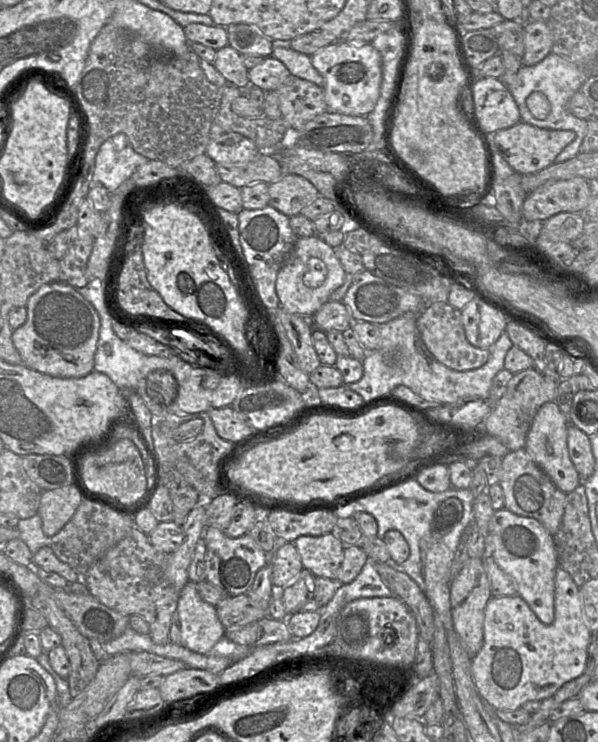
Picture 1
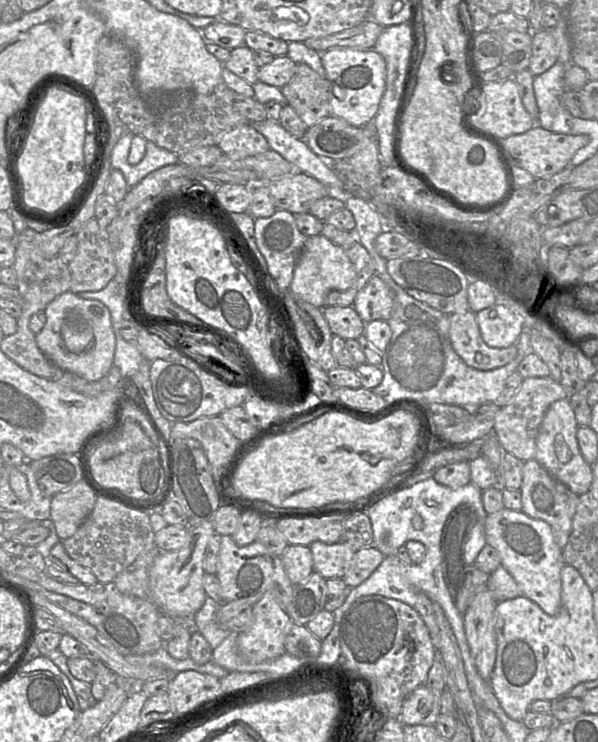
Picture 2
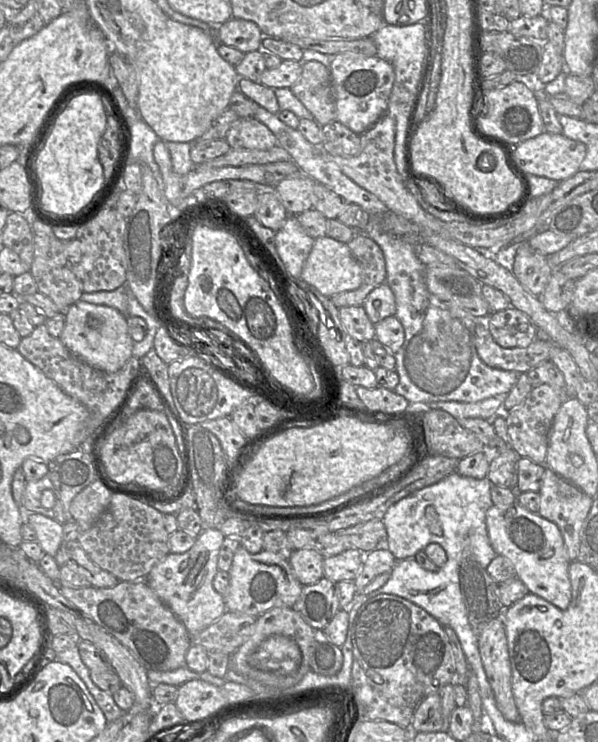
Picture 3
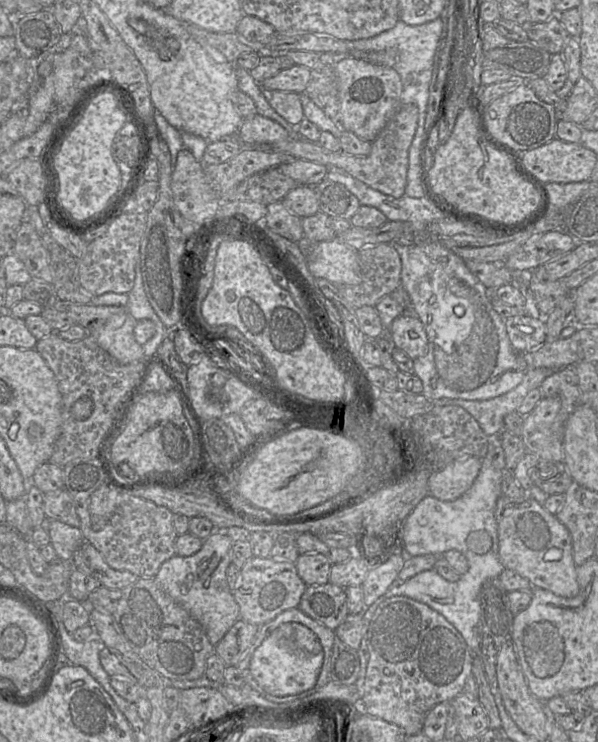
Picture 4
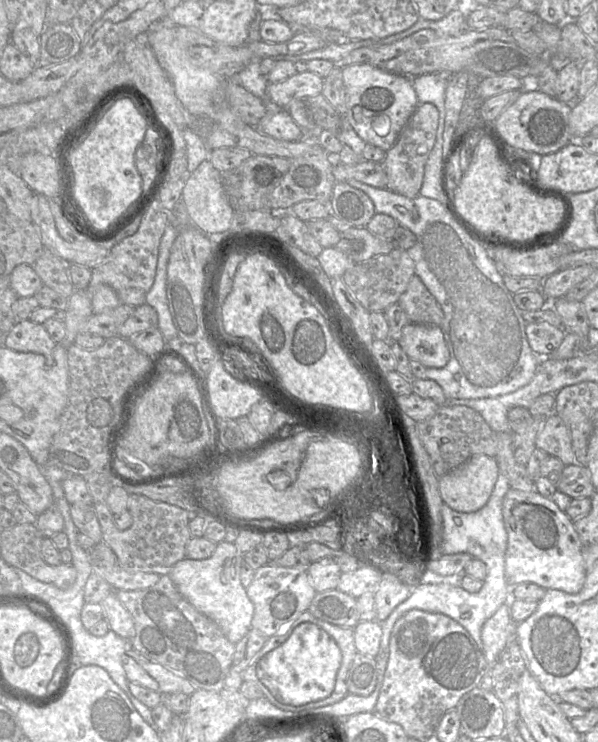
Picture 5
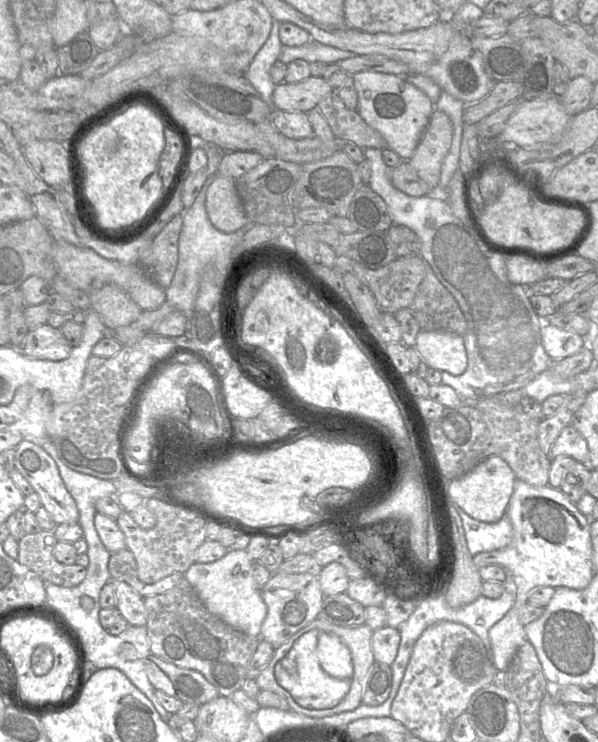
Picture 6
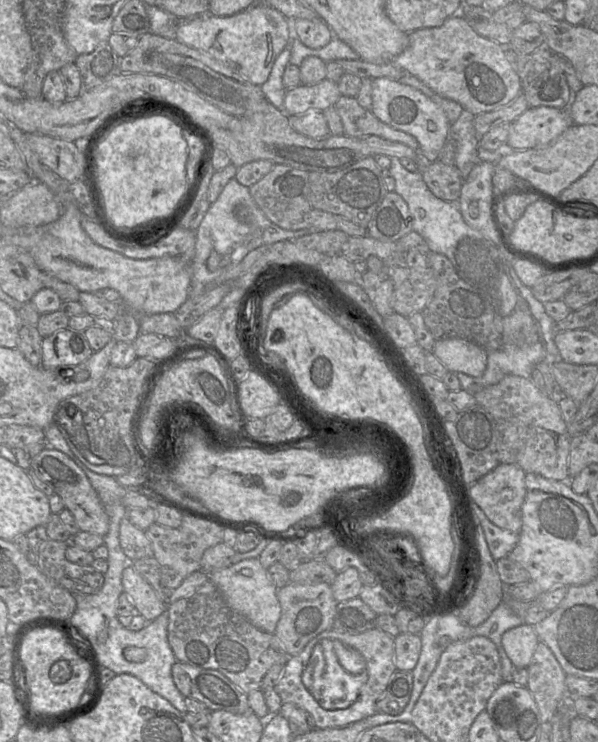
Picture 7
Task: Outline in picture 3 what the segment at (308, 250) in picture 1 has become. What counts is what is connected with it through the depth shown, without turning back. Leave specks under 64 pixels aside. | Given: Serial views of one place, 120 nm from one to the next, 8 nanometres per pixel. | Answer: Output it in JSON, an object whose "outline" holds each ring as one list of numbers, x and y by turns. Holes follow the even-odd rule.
{"outline":[[328,236,316,238,305,260,300,279,322,295,331,298,337,293,352,291,361,285,361,269,347,244]]}

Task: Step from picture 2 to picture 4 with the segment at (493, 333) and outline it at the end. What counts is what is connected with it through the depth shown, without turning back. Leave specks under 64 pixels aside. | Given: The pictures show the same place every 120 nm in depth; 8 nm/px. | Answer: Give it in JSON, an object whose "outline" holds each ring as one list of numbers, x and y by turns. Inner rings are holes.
{"outline":[[530,315,505,319,512,347,519,353,533,352,546,342,546,325,543,320]]}

